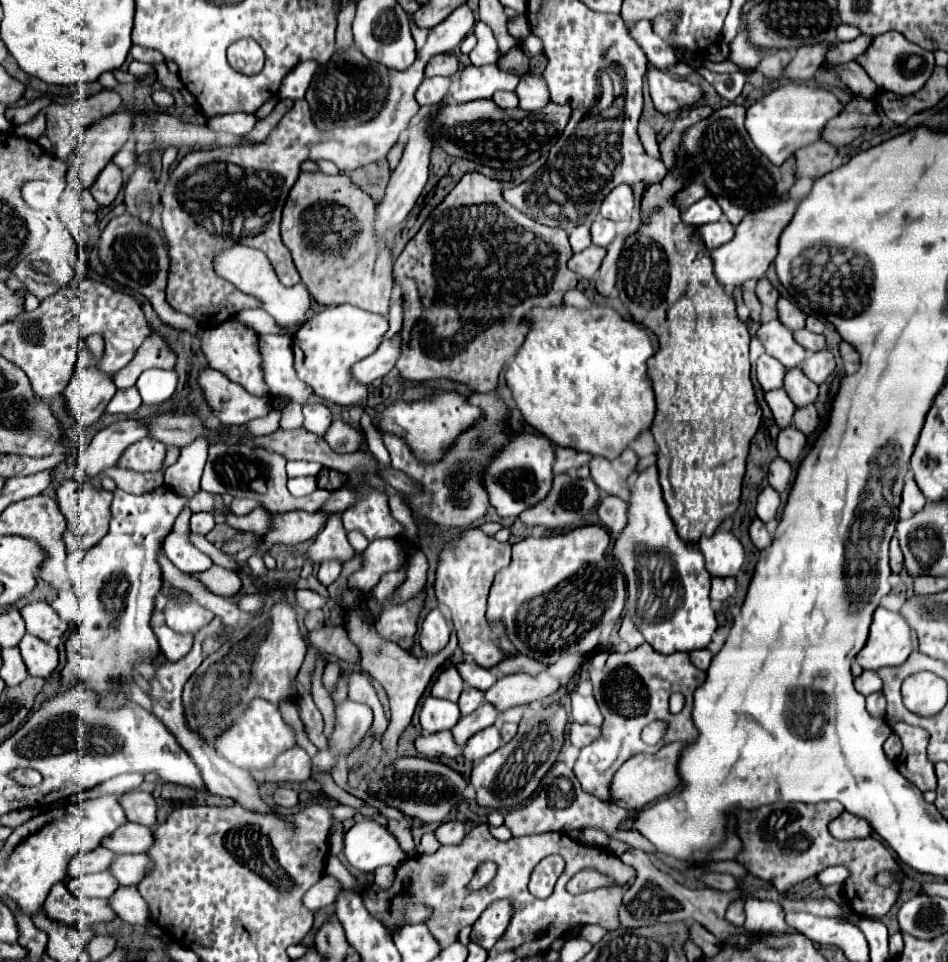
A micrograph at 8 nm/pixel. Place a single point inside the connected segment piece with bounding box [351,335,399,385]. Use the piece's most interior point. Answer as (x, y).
(377, 365)

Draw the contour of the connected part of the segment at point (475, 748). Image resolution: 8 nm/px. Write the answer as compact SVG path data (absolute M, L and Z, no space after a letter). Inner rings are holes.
M487 727L487 729L475 733L475 735L467 741L467 745L465 745L465 749L463 749L463 755L465 755L465 759L477 763L477 761L481 761L483 757L491 755L493 751L497 751L501 745L503 745L503 741L501 741L499 729L497 729L497 727Z

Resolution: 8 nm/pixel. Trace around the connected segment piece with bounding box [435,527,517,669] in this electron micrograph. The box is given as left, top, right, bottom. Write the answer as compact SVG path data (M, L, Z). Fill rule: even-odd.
M477 527L465 529L463 539L453 549L441 549L439 555L439 567L437 567L437 581L435 581L435 593L439 603L445 603L451 609L453 625L457 629L459 647L465 655L473 657L473 661L485 669L495 667L501 659L517 655L517 649L505 639L503 631L495 631L485 619L487 609L487 593L491 589L491 583L497 575L497 571L505 569L511 561L511 545L500 543L493 537L487 537Z

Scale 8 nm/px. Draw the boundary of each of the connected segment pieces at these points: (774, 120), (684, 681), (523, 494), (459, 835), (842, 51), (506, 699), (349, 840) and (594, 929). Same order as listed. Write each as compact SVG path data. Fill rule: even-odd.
M783 83L747 109L745 127L759 151L767 155L771 163L781 165L797 149L819 141L823 125L839 115L841 109L843 103L829 89L815 87L815 83Z
M643 643L637 649L631 649L627 653L619 653L619 651L611 653L603 669L591 671L593 693L603 715L603 725L601 725L599 739L595 739L595 743L581 749L579 759L573 767L581 787L603 801L609 799L607 785L611 781L611 775L635 753L657 753L657 749L661 747L661 743L649 747L641 739L643 727L655 719L663 719L663 723L667 723L667 735L663 735L663 743L691 741L695 737L695 727L691 721L693 691L703 681L705 681L705 673L689 661L689 653L659 655L649 643ZM677 691L683 693L685 707L679 715L671 715L669 695Z
M517 433L515 439L511 439L511 443L495 455L493 463L485 473L485 487L497 513L501 517L517 517L527 507L535 507L535 503L541 503L551 491L553 463L555 447L547 437Z
M455 819L455 821L441 823L437 827L435 835L441 841L441 845L459 845L465 839L465 835L467 835L467 827L465 827L465 823Z
M859 35L857 39L853 41L847 41L847 43L839 43L837 49L831 49L831 53L827 55L829 63L847 63L847 61L853 61L855 57L859 57L867 47L869 43L873 41L873 37L869 35Z
M541 671L537 675L515 673L515 675L501 677L491 689L487 689L485 701L493 703L499 711L505 711L515 705L525 705L549 697L557 689L559 689L559 681L547 671Z
M363 819L359 823L355 823L347 833L345 833L345 859L349 865L353 865L355 869L367 873L367 871L375 871L381 865L393 865L399 867L405 861L405 853L399 849L395 837L387 831L387 827L379 825L373 819Z
M586 925L581 929L581 936L579 933L579 937L582 936L590 942L592 945L601 941L604 935L607 933L607 930L599 927L598 925Z

